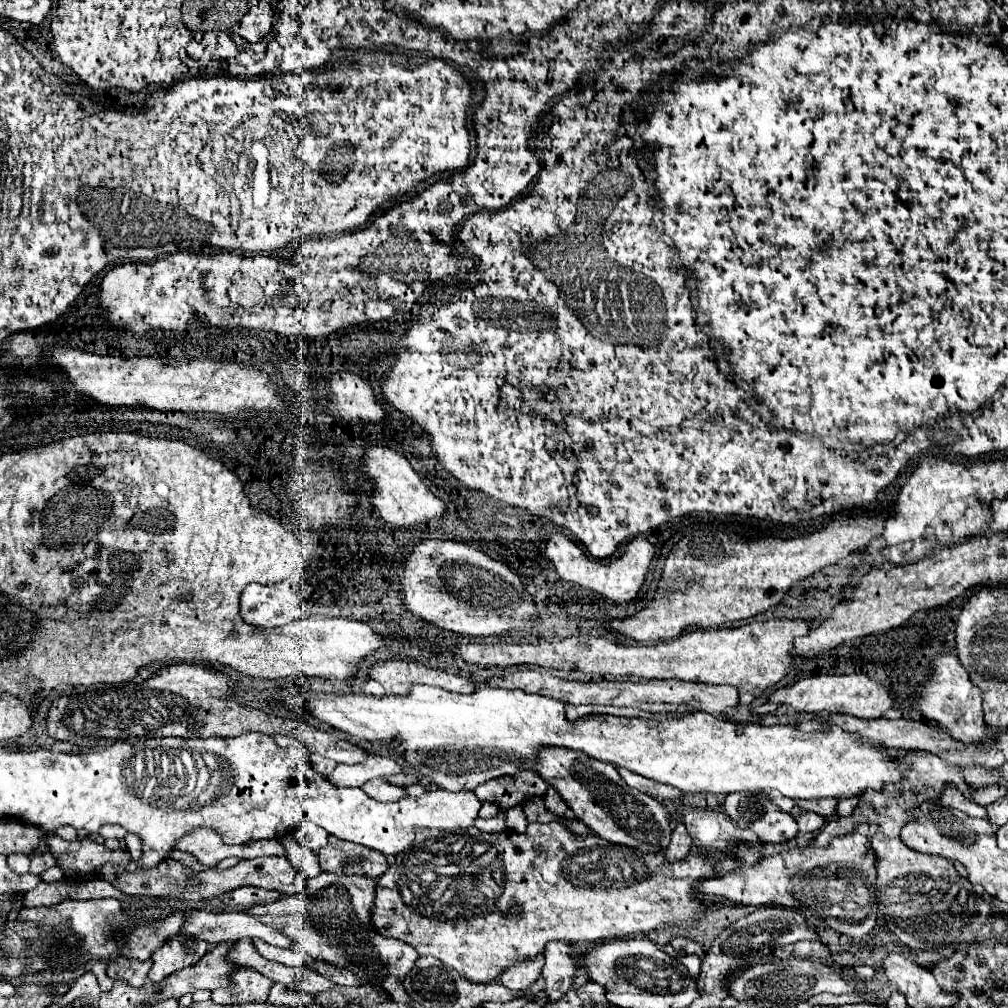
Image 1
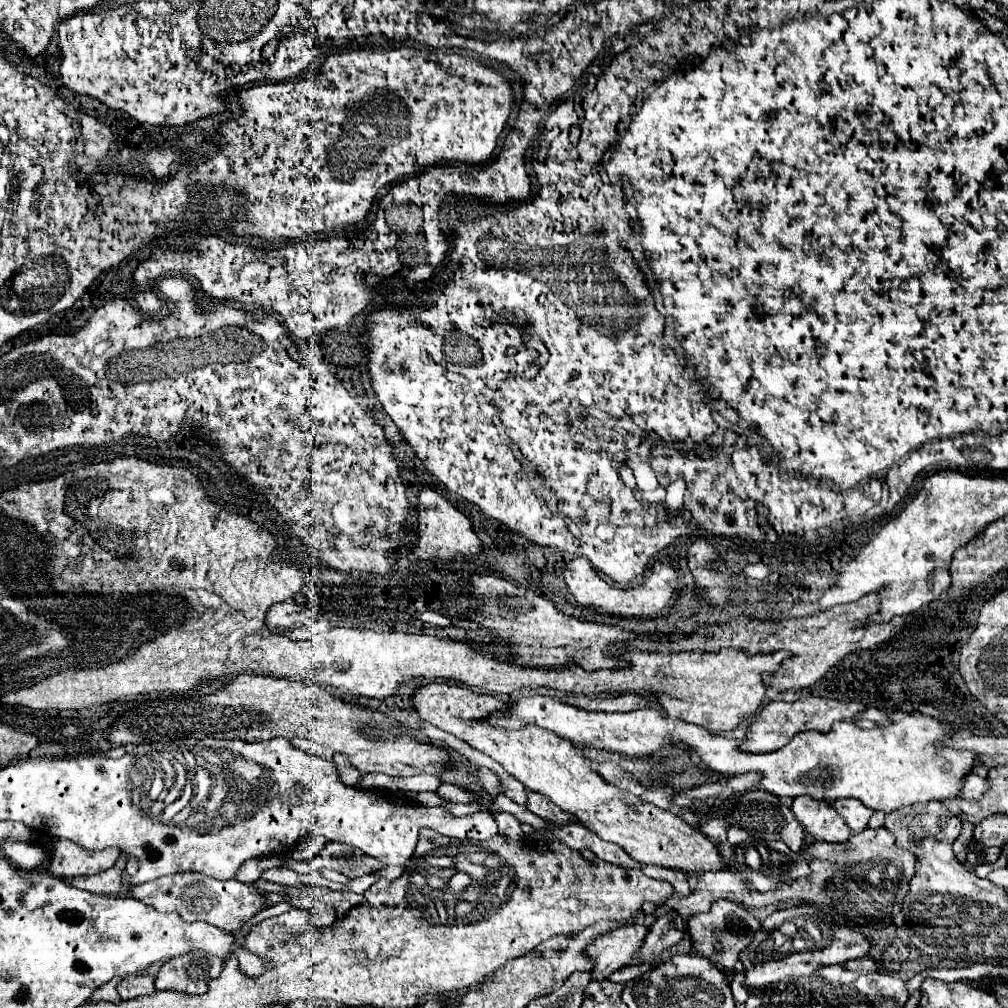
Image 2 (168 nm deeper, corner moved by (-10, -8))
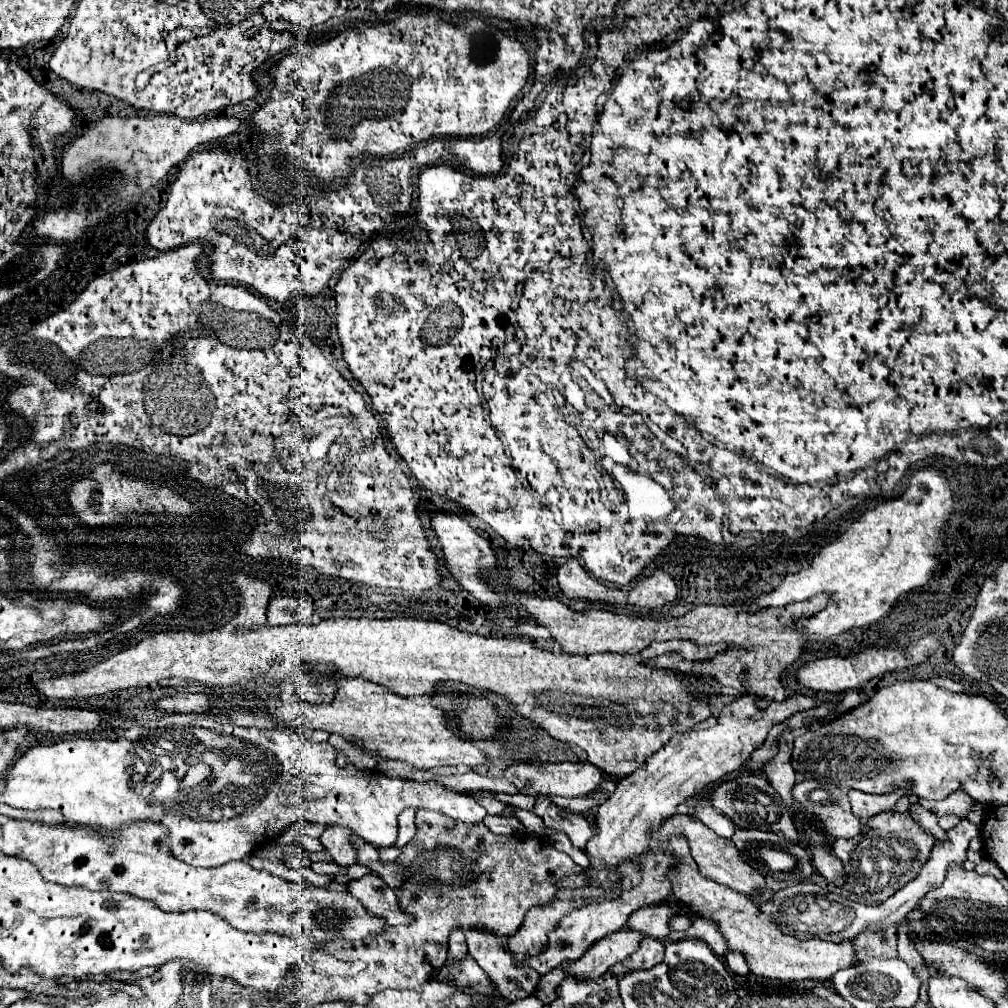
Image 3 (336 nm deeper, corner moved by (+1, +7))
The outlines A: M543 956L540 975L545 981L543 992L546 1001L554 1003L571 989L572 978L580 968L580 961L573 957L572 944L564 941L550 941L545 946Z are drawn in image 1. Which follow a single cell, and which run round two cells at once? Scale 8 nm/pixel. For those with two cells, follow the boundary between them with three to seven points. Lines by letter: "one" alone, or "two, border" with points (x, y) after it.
A: one

